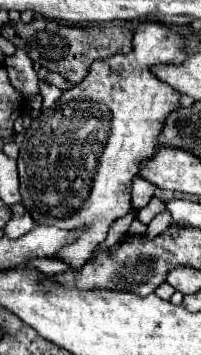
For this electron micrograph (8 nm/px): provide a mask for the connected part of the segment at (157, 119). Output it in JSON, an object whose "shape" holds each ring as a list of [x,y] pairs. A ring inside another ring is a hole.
{"shape":[[[145,22],[133,36],[133,52],[93,62],[89,76],[81,84],[65,90],[61,98],[47,112],[41,112],[25,130],[17,164],[23,204],[33,220],[37,224],[53,224],[59,228],[89,224],[89,236],[81,236],[77,244],[69,244],[69,248],[61,252],[61,260],[69,262],[73,270],[81,268],[91,258],[97,244],[105,240],[111,222],[131,212],[131,180],[137,176],[139,164],[155,154],[157,130],[161,130],[165,116],[179,108],[179,94],[169,84],[157,80],[149,68],[151,64],[179,64],[181,60],[185,60],[183,40],[157,22]]]}

